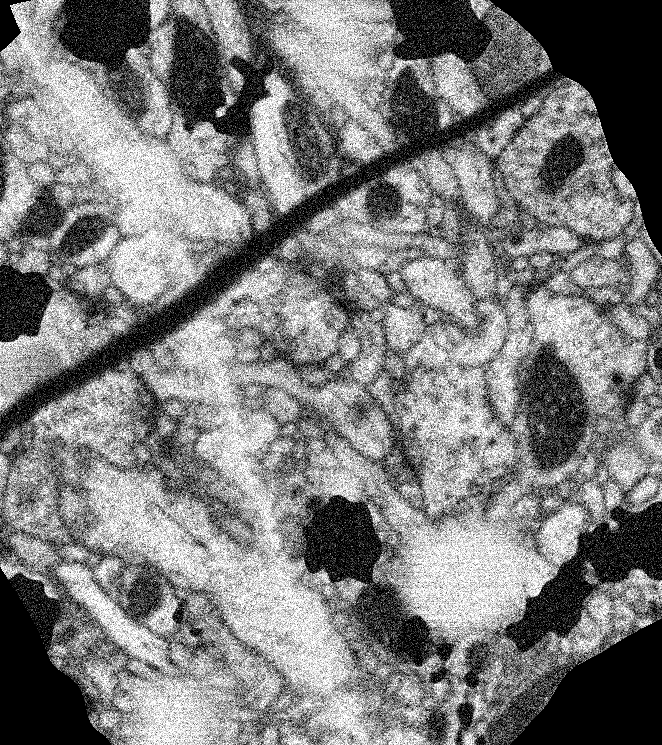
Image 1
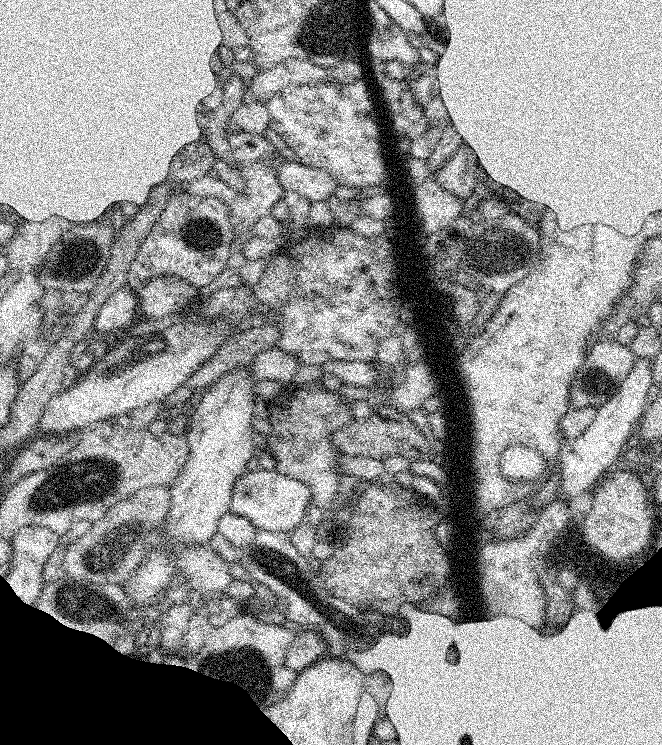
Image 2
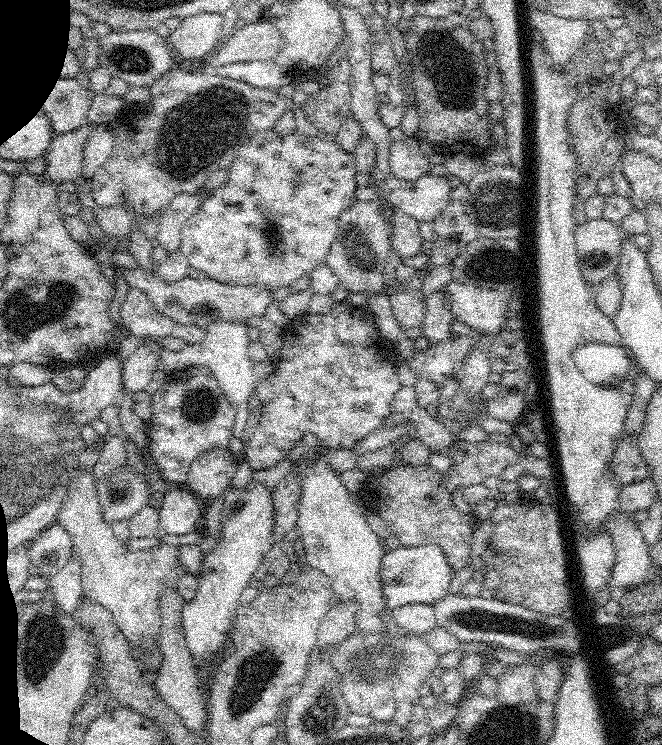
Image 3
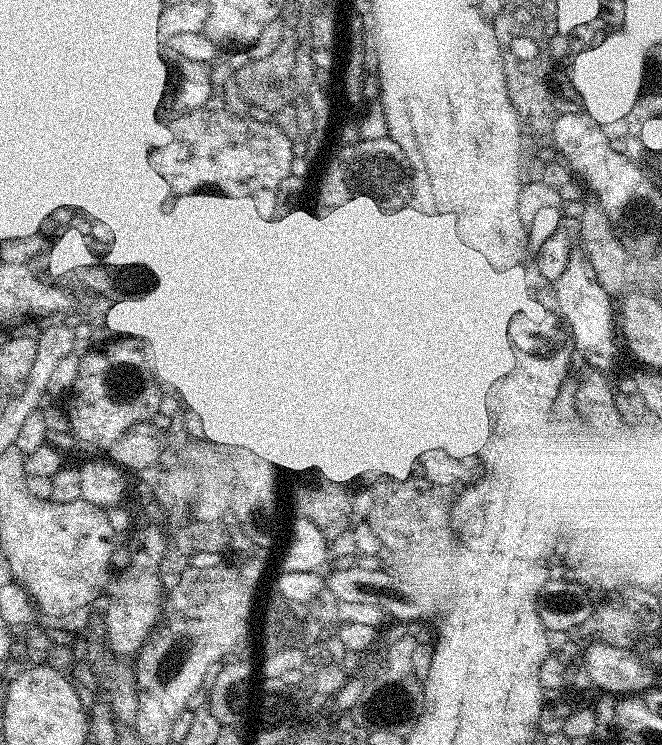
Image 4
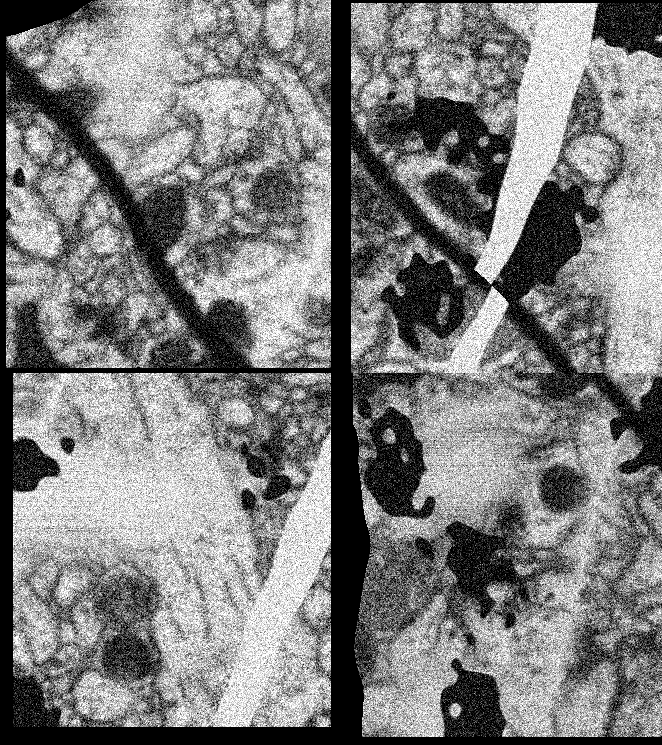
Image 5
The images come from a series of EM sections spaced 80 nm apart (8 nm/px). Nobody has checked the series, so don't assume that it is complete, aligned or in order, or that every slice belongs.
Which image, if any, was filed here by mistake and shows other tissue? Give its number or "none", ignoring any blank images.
none

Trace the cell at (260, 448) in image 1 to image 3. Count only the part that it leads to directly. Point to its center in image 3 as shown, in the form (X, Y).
(438, 321)

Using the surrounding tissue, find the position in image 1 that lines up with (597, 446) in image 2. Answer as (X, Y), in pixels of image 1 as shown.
(85, 590)

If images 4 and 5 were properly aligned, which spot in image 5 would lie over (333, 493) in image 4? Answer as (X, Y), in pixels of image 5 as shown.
(475, 202)

